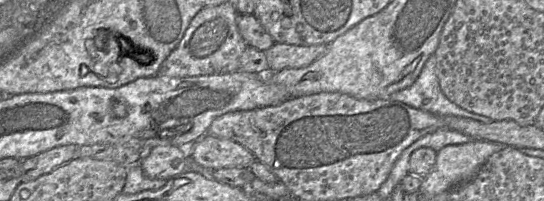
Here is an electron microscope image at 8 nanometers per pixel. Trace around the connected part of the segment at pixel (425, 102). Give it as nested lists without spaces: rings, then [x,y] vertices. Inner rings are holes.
[[[434,54],[427,59],[415,82],[411,86],[393,93],[390,98],[436,115],[453,115],[481,123],[492,122],[492,119],[487,116],[459,107],[444,95],[439,85]]]

